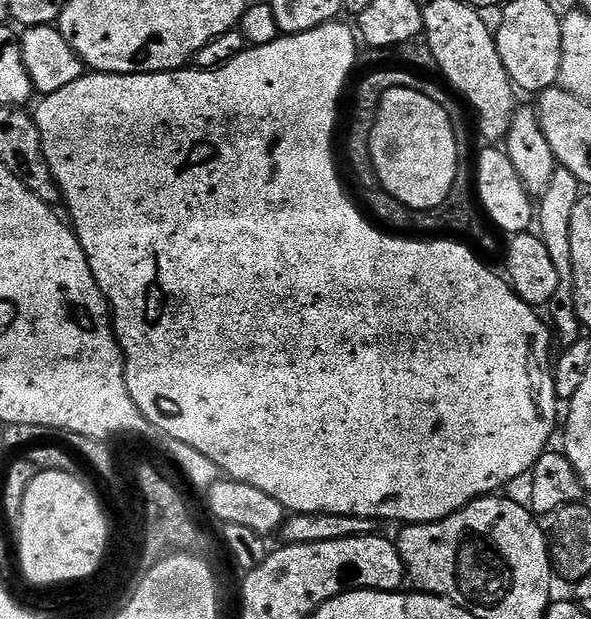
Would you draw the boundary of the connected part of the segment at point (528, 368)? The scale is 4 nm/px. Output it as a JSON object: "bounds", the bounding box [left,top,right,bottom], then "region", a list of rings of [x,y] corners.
{"bounds":[35,21,559,525],"region":[[[334,21],[334,22],[332,22],[332,23],[325,23],[325,24],[323,24],[323,26],[321,26],[321,27],[316,27],[316,28],[315,28],[315,29],[311,29],[311,30],[310,30],[310,31],[308,31],[308,32],[307,32],[307,33],[299,33],[299,34],[298,34],[298,35],[281,35],[281,36],[280,36],[280,37],[279,37],[279,38],[278,38],[278,39],[276,39],[276,40],[275,40],[275,41],[271,41],[271,45],[263,45],[263,46],[262,46],[262,47],[249,47],[249,48],[248,48],[248,49],[246,49],[246,51],[244,51],[244,52],[243,52],[243,53],[239,53],[239,57],[238,57],[238,58],[237,58],[237,63],[238,63],[238,64],[241,64],[241,65],[234,65],[234,64],[231,64],[231,63],[228,63],[228,64],[227,64],[227,65],[223,65],[223,66],[222,66],[222,67],[220,67],[220,68],[219,68],[219,76],[220,76],[220,75],[221,75],[221,119],[220,119],[220,117],[219,117],[219,116],[217,116],[217,115],[212,115],[212,113],[211,113],[211,112],[209,112],[209,111],[208,111],[208,109],[207,109],[207,108],[205,108],[205,106],[207,106],[207,105],[208,105],[208,103],[209,103],[209,102],[211,102],[211,101],[212,101],[212,99],[213,99],[213,91],[212,91],[212,89],[211,89],[211,88],[209,88],[209,82],[211,82],[211,81],[212,81],[212,79],[213,79],[213,78],[215,78],[215,75],[214,75],[214,72],[211,72],[211,71],[202,71],[202,70],[200,70],[200,69],[192,69],[192,70],[193,70],[193,71],[189,71],[189,70],[190,70],[190,69],[182,69],[182,70],[180,70],[180,71],[153,71],[153,72],[152,72],[152,73],[150,73],[150,75],[106,75],[106,74],[104,74],[104,73],[86,73],[86,74],[85,74],[85,76],[83,76],[83,77],[82,77],[82,78],[81,78],[81,79],[80,79],[80,80],[79,80],[79,81],[73,81],[73,82],[72,82],[72,83],[71,83],[71,85],[67,85],[67,86],[66,86],[66,88],[64,88],[64,89],[59,89],[59,93],[55,93],[55,94],[54,94],[54,95],[52,95],[52,96],[51,96],[51,97],[49,97],[49,98],[46,98],[46,99],[45,99],[45,100],[44,100],[44,103],[45,103],[45,107],[41,107],[41,108],[39,108],[39,109],[38,109],[38,111],[35,111],[35,118],[36,118],[36,121],[37,121],[37,124],[38,124],[38,125],[39,125],[39,133],[40,133],[40,134],[41,134],[41,144],[42,144],[42,145],[43,145],[43,153],[44,153],[44,154],[45,154],[45,156],[46,156],[46,157],[47,157],[47,165],[51,165],[51,173],[52,173],[52,174],[53,174],[53,176],[54,176],[54,177],[55,177],[55,181],[56,181],[56,182],[57,182],[57,183],[58,183],[58,184],[59,184],[59,185],[60,185],[60,187],[61,187],[61,197],[62,197],[62,200],[63,200],[63,207],[64,207],[64,210],[66,210],[66,209],[67,209],[67,210],[69,210],[69,215],[68,215],[68,214],[67,214],[67,219],[68,219],[68,222],[69,222],[69,223],[70,223],[70,224],[71,224],[71,226],[72,226],[72,229],[73,229],[73,231],[74,231],[74,233],[76,233],[76,234],[77,234],[77,239],[78,239],[78,240],[79,240],[79,241],[80,241],[80,242],[81,242],[81,243],[84,243],[84,245],[85,245],[85,252],[86,252],[86,253],[87,253],[87,261],[88,261],[88,262],[89,262],[89,264],[90,264],[90,265],[91,265],[91,273],[95,273],[95,281],[96,281],[96,282],[97,282],[97,284],[98,284],[98,285],[99,285],[99,289],[100,289],[100,290],[101,290],[101,292],[103,292],[103,293],[104,293],[104,294],[105,294],[105,301],[106,301],[106,303],[108,303],[108,305],[109,305],[109,309],[110,309],[110,312],[111,312],[111,318],[112,318],[112,320],[113,320],[113,330],[114,330],[114,331],[116,331],[116,333],[117,333],[117,338],[118,338],[118,340],[119,340],[119,342],[120,342],[120,344],[121,344],[121,349],[122,349],[122,352],[123,352],[123,354],[124,354],[124,356],[125,356],[125,380],[126,380],[126,381],[127,381],[127,393],[131,393],[131,401],[135,401],[135,405],[139,405],[139,409],[140,409],[140,410],[141,410],[141,412],[142,412],[142,413],[143,413],[143,417],[147,417],[147,421],[148,421],[148,422],[149,422],[149,425],[150,425],[150,428],[153,428],[153,429],[156,429],[156,430],[157,430],[157,427],[158,427],[158,429],[159,429],[159,430],[161,430],[161,431],[162,431],[162,433],[163,433],[163,434],[165,434],[165,435],[170,435],[170,436],[169,436],[169,437],[168,437],[168,438],[169,438],[169,439],[170,439],[170,440],[172,440],[172,442],[175,442],[175,443],[182,443],[182,444],[183,444],[183,445],[191,445],[191,446],[192,446],[192,447],[194,447],[194,448],[195,448],[195,449],[199,449],[199,453],[200,453],[200,454],[201,454],[201,456],[202,456],[202,457],[203,457],[203,458],[204,458],[204,459],[209,459],[209,460],[211,460],[211,462],[212,462],[212,463],[213,463],[213,464],[214,464],[214,465],[216,465],[216,467],[218,467],[218,469],[220,469],[220,470],[221,470],[221,471],[222,471],[222,472],[224,472],[224,474],[225,474],[225,475],[226,475],[226,476],[228,476],[228,478],[231,478],[231,479],[238,479],[238,480],[239,480],[239,481],[243,481],[243,482],[244,482],[244,483],[246,483],[246,484],[247,484],[247,485],[255,485],[255,489],[263,489],[263,493],[271,493],[271,497],[275,497],[275,501],[279,501],[279,505],[283,505],[283,506],[284,506],[284,507],[285,507],[285,510],[286,510],[286,512],[289,512],[289,513],[296,513],[296,514],[298,514],[298,515],[322,515],[322,514],[323,514],[323,513],[335,513],[335,514],[336,514],[336,515],[350,515],[350,516],[351,516],[351,517],[359,517],[359,518],[360,518],[360,519],[371,519],[371,520],[374,520],[374,521],[380,521],[380,519],[394,519],[394,521],[395,521],[395,522],[397,522],[397,525],[412,525],[412,524],[415,524],[415,523],[437,523],[437,522],[439,522],[439,520],[440,520],[440,519],[446,519],[446,518],[447,518],[447,517],[451,517],[451,516],[452,516],[452,515],[453,515],[453,514],[454,514],[454,513],[456,513],[456,512],[457,512],[457,511],[462,511],[462,509],[464,509],[464,507],[465,507],[465,506],[467,506],[467,504],[468,504],[468,503],[473,503],[473,502],[475,502],[475,501],[476,501],[476,500],[477,500],[477,499],[482,499],[482,498],[483,498],[483,496],[485,496],[485,495],[491,495],[491,494],[494,494],[494,493],[497,493],[497,492],[500,492],[500,491],[501,491],[501,490],[502,490],[502,489],[505,489],[505,488],[501,488],[501,487],[505,487],[505,486],[507,486],[507,485],[508,485],[508,483],[513,483],[513,482],[515,482],[515,481],[516,481],[516,479],[517,479],[517,478],[519,478],[519,477],[520,477],[520,475],[525,475],[525,476],[528,476],[528,475],[529,475],[529,474],[530,474],[530,472],[532,472],[532,469],[533,469],[533,467],[534,467],[534,466],[535,466],[535,464],[536,464],[536,463],[537,463],[537,462],[538,462],[538,461],[539,461],[539,457],[540,457],[540,456],[541,456],[541,455],[544,455],[544,454],[545,454],[545,452],[546,452],[546,450],[547,450],[547,448],[548,448],[548,447],[549,447],[549,446],[550,446],[550,443],[549,443],[549,438],[551,438],[551,437],[552,437],[552,435],[553,435],[553,430],[555,430],[555,429],[556,429],[556,427],[557,427],[557,430],[558,430],[558,427],[559,427],[559,415],[558,415],[558,419],[557,419],[557,406],[559,406],[559,400],[558,400],[558,397],[557,397],[557,390],[556,390],[556,389],[555,389],[555,367],[554,367],[554,364],[553,364],[553,363],[552,363],[552,362],[551,362],[551,359],[550,359],[550,363],[549,363],[549,337],[550,337],[550,341],[551,341],[551,335],[550,335],[550,332],[549,332],[549,331],[548,331],[548,333],[549,333],[549,335],[548,335],[548,333],[547,333],[547,332],[545,332],[545,331],[541,331],[541,319],[540,319],[540,317],[539,317],[539,316],[537,316],[537,315],[540,315],[540,314],[537,314],[537,313],[535,313],[535,311],[534,311],[534,308],[532,308],[532,307],[530,307],[530,306],[528,306],[528,305],[527,305],[527,304],[526,304],[526,303],[524,303],[524,302],[523,302],[523,300],[522,300],[522,299],[520,299],[520,300],[516,300],[516,299],[513,299],[513,295],[508,295],[508,293],[506,293],[506,292],[505,292],[505,288],[502,288],[502,287],[501,287],[501,286],[499,286],[499,285],[498,285],[498,283],[497,283],[497,281],[496,281],[496,280],[495,280],[495,279],[493,279],[493,277],[492,277],[492,275],[489,275],[489,273],[488,273],[488,272],[487,272],[487,271],[485,271],[485,268],[484,268],[484,267],[481,267],[481,264],[480,264],[480,263],[477,263],[477,261],[476,261],[476,260],[475,260],[475,259],[473,259],[473,257],[472,257],[472,256],[471,256],[471,255],[468,255],[468,254],[467,254],[467,253],[463,253],[463,252],[462,252],[462,251],[463,251],[463,248],[461,248],[461,247],[457,247],[457,246],[448,246],[448,245],[433,245],[433,244],[432,244],[432,243],[431,243],[431,242],[429,242],[429,241],[412,241],[412,242],[411,242],[411,243],[410,243],[410,244],[409,244],[409,245],[394,245],[394,244],[393,244],[393,241],[394,241],[394,239],[395,239],[395,238],[396,238],[396,237],[397,237],[397,235],[396,235],[396,234],[393,234],[393,233],[385,233],[385,234],[384,234],[384,235],[381,235],[381,231],[382,231],[382,228],[381,228],[381,227],[380,227],[380,226],[377,226],[377,227],[378,227],[378,228],[377,228],[377,227],[365,227],[365,219],[364,219],[364,217],[363,217],[363,216],[361,216],[361,215],[360,215],[360,213],[359,213],[359,212],[357,212],[357,207],[356,207],[356,205],[355,205],[355,204],[353,204],[353,203],[352,203],[352,201],[351,201],[351,200],[349,200],[349,199],[348,199],[348,197],[347,197],[347,196],[345,196],[345,195],[341,195],[341,183],[340,183],[340,181],[339,181],[339,180],[337,180],[337,179],[333,179],[333,126],[335,126],[335,125],[336,125],[336,123],[337,123],[337,102],[339,102],[339,101],[340,101],[340,99],[341,99],[341,94],[343,94],[343,93],[344,93],[344,91],[345,91],[345,82],[347,82],[347,81],[348,81],[348,79],[349,79],[349,74],[351,74],[351,73],[352,73],[352,71],[353,71],[353,66],[355,66],[355,65],[356,65],[356,63],[357,63],[357,47],[358,47],[358,48],[359,48],[359,39],[358,39],[358,36],[357,36],[357,35],[356,35],[356,34],[355,34],[355,31],[354,31],[354,28],[353,28],[353,27],[352,27],[352,26],[350,26],[350,24],[349,24],[349,27],[350,27],[350,28],[349,28],[349,27],[348,27],[348,25],[347,25],[347,24],[345,24],[345,23],[341,23],[341,22],[342,22],[342,21]]]}

